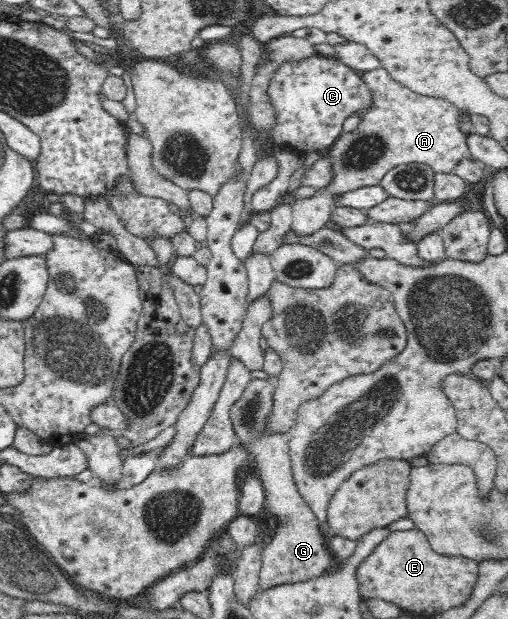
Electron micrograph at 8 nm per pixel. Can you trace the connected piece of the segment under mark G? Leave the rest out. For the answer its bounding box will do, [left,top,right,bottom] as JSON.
[229,378,334,589]

